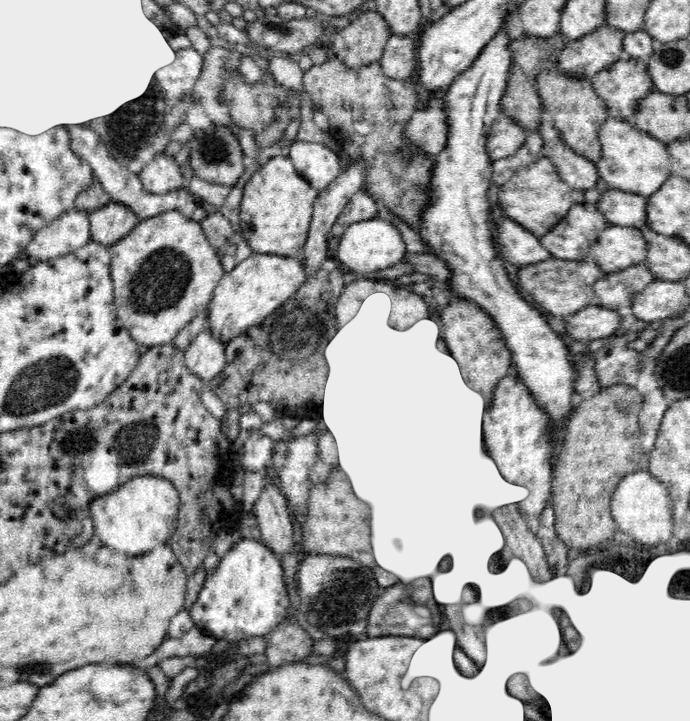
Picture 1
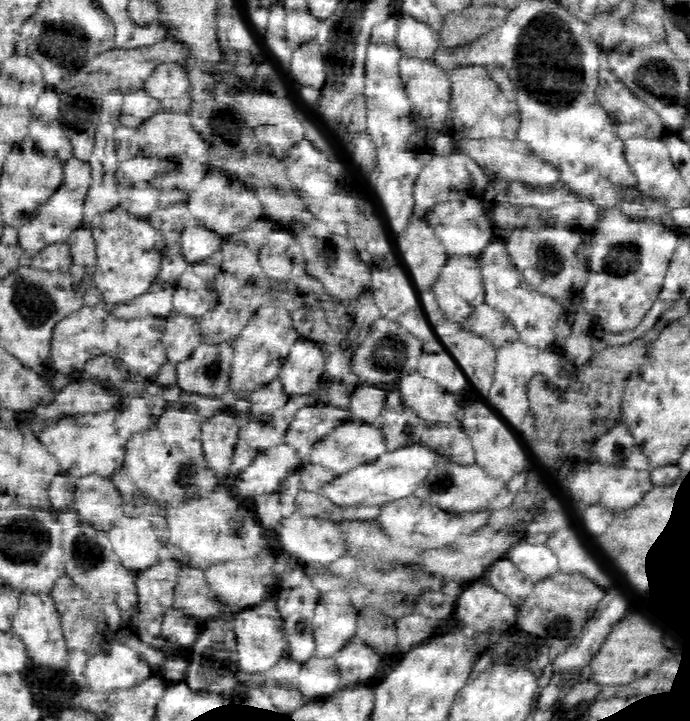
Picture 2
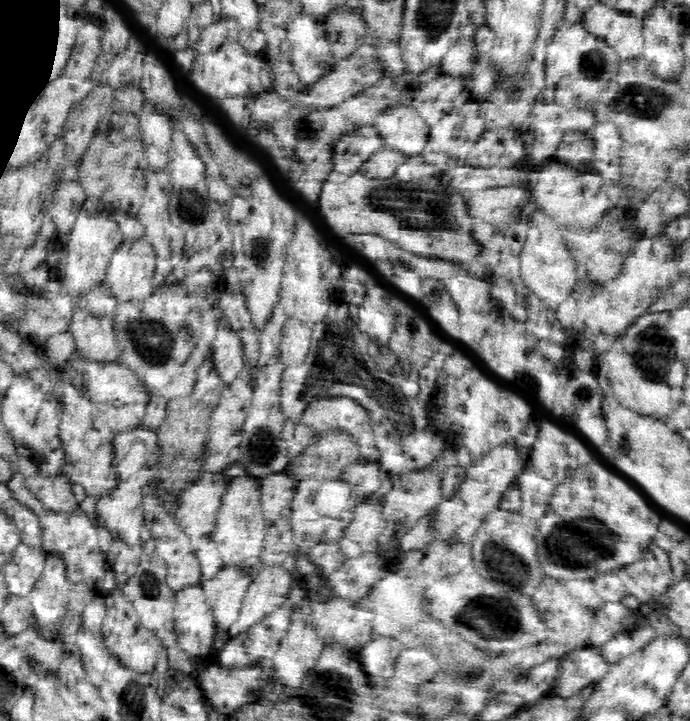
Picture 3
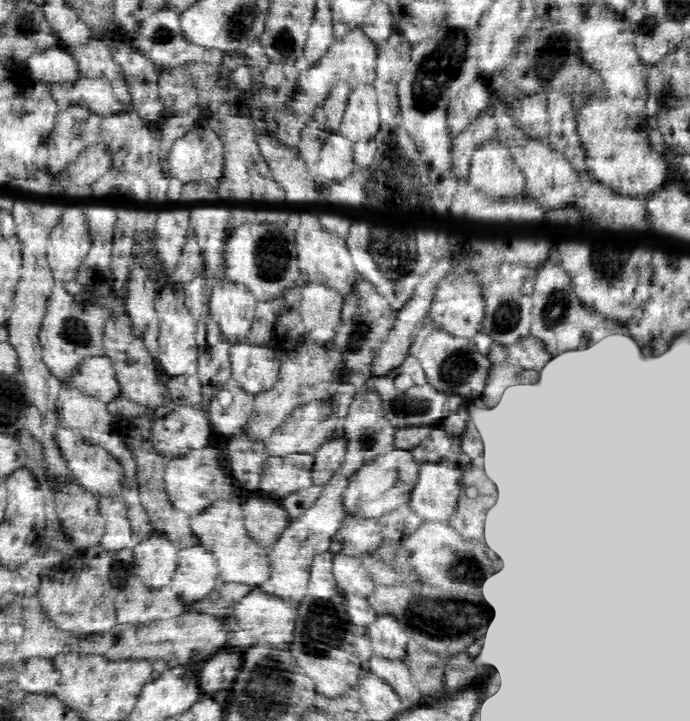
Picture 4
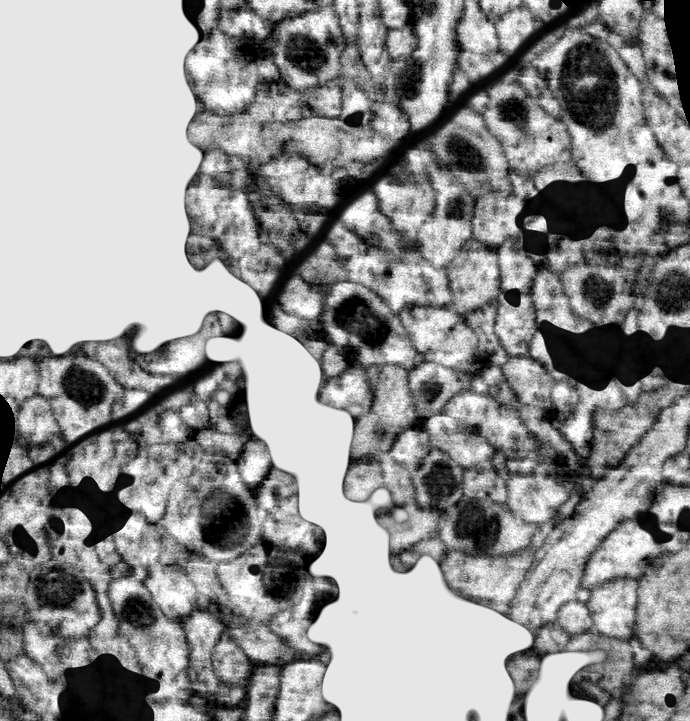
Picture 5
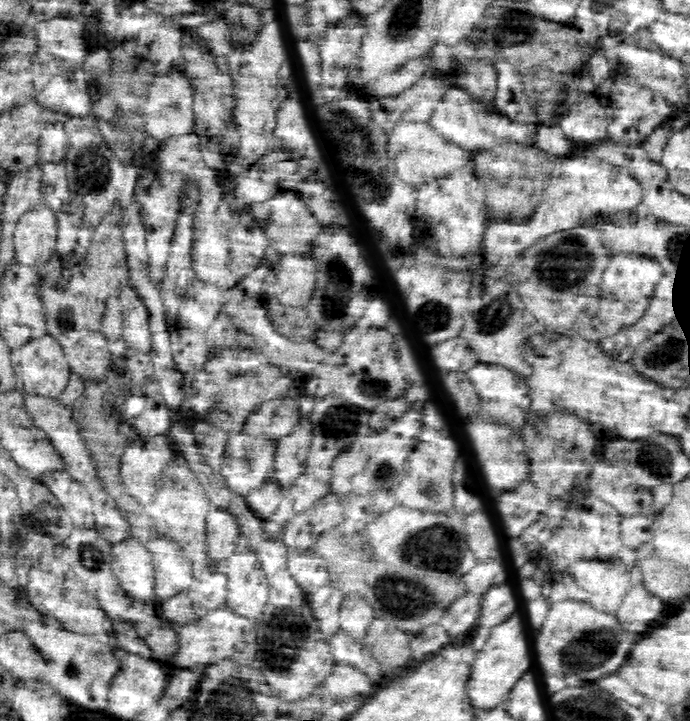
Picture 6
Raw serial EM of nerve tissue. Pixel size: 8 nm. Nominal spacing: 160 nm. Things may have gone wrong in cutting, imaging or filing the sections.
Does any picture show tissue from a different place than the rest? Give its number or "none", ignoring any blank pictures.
1

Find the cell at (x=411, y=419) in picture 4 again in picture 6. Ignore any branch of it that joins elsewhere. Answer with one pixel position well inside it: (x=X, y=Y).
(x=364, y=371)

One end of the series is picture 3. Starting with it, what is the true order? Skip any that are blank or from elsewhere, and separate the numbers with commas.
3, 6, 4, 2, 5

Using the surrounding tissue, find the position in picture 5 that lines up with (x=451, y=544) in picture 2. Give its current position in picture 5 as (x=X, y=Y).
(x=491, y=594)

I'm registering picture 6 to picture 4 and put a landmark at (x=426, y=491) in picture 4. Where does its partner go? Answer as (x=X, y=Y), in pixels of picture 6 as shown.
(x=401, y=477)

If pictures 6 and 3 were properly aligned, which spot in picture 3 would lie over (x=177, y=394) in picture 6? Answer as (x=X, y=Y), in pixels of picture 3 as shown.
(x=265, y=431)

